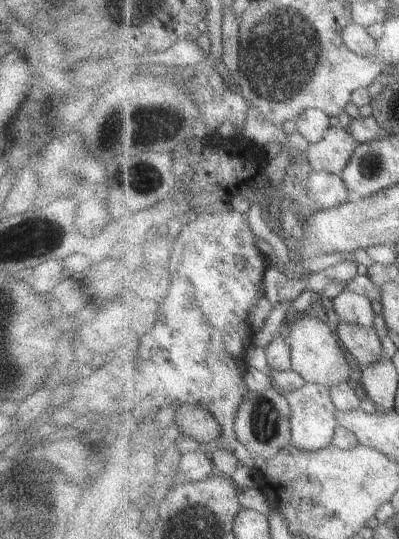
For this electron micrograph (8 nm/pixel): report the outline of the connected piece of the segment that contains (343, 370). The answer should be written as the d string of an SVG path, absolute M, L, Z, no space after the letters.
M318 310L289 318L284 333L293 348L293 368L302 374L308 383L320 383L327 387L342 383L356 383L352 378L354 368L348 356L344 354L344 348L340 346L341 340L336 338L334 330Z

